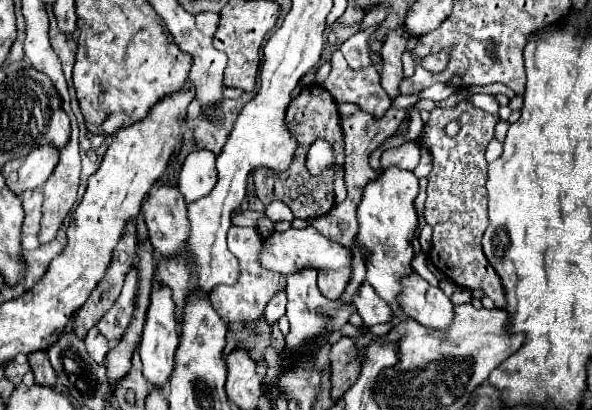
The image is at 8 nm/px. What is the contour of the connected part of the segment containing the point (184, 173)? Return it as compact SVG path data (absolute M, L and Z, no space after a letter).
M210 150L190 152L182 164L178 188L184 194L186 202L194 202L206 196L218 182L216 154Z

